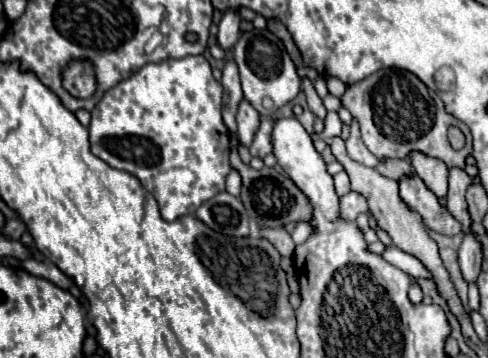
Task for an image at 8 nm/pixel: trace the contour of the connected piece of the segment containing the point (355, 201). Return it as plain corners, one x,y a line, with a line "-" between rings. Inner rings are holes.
348,192
346,196
340,198
340,216
342,220
356,220
356,216
360,212
370,212
368,210
368,200
364,200
364,196
360,196
358,192

